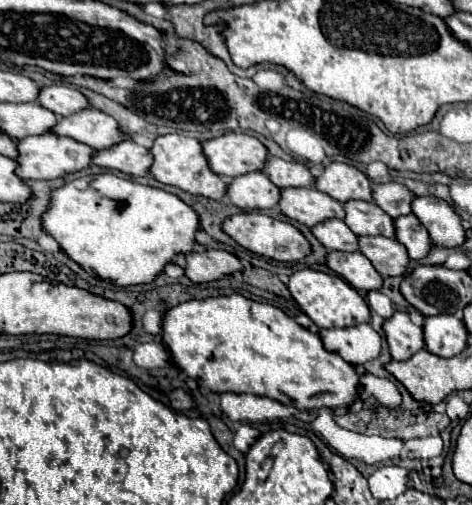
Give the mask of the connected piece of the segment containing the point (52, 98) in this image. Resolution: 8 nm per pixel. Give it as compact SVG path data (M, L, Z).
M46 85L46 87L42 87L36 103L40 107L60 115L60 117L78 113L80 109L88 107L86 97L68 85Z

